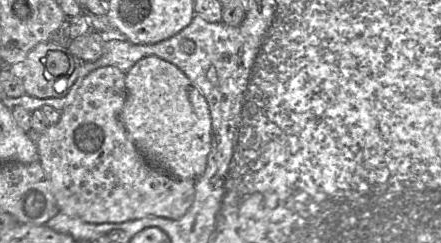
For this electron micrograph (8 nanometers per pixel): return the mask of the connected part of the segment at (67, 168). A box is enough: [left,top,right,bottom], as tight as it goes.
[36,66,196,224]

